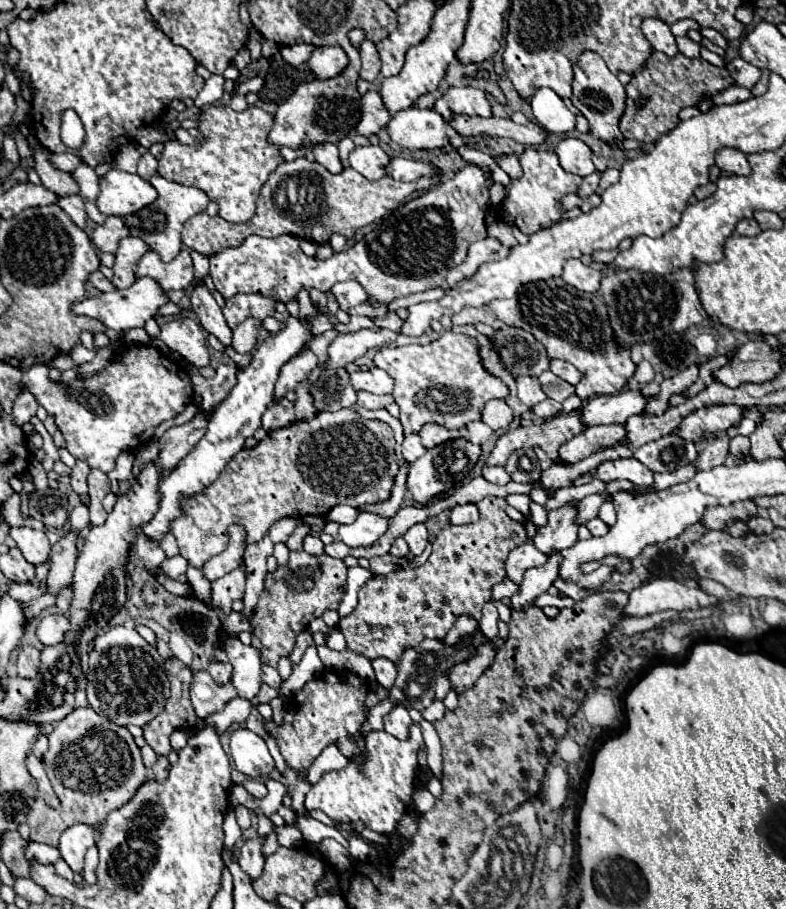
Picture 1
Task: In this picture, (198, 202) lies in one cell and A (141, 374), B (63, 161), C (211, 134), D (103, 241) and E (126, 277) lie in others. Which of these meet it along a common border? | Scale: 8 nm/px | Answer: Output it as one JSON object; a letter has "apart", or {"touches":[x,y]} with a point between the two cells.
{"A":"apart","B":"apart","C":{"touches":[185,184]},"D":{"touches":[126,226]},"E":{"touches":[141,240]}}

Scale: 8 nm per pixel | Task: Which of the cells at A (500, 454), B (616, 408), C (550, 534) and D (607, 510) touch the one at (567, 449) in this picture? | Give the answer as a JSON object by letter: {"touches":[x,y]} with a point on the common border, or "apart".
{"A":{"touches":[567,441]},"B":{"touches":[604,424]},"C":"apart","D":"apart"}

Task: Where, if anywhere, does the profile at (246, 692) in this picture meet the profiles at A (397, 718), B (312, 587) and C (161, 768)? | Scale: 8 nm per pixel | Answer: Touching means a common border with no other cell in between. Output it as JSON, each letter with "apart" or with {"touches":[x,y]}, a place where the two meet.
{"A":"apart","B":{"touches":[260,657]},"C":"apart"}

